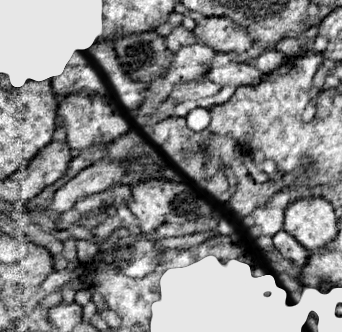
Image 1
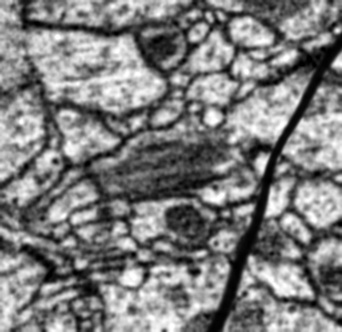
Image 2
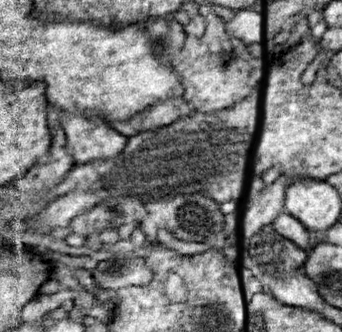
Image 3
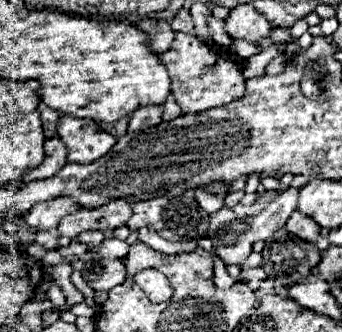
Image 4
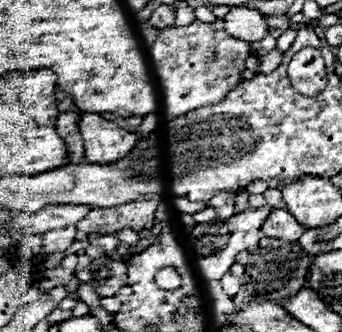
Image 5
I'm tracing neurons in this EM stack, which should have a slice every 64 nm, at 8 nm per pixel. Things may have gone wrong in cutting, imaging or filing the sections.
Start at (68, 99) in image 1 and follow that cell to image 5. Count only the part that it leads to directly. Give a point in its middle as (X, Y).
(108, 143)

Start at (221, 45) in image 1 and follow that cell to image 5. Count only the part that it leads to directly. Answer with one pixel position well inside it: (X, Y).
(246, 24)

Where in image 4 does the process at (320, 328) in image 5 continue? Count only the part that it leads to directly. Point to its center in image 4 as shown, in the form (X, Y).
(315, 294)

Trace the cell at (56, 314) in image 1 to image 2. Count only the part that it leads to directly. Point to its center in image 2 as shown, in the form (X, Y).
(61, 329)

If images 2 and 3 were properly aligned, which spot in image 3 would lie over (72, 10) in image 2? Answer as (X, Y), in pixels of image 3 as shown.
(78, 9)

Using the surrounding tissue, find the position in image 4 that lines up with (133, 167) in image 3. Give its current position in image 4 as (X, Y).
(120, 166)

